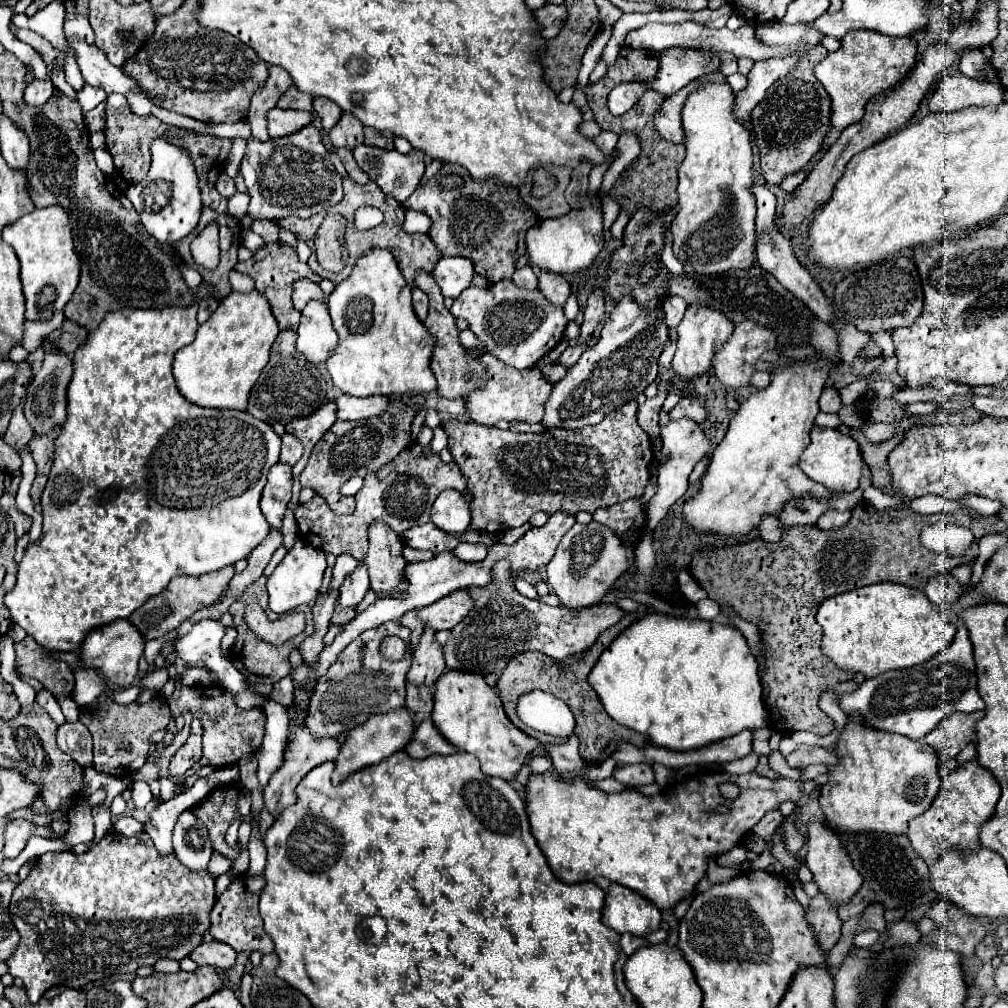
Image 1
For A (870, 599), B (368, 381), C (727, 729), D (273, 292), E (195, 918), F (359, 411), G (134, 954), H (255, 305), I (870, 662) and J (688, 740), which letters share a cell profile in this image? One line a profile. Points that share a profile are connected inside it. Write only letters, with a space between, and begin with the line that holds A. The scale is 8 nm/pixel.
A I
B
C J
D
E G
F
H

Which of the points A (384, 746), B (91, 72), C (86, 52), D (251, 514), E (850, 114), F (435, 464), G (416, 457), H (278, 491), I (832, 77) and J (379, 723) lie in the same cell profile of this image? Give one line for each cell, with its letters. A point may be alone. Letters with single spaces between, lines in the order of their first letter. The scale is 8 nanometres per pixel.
A J
B C
D
E I
F G
H

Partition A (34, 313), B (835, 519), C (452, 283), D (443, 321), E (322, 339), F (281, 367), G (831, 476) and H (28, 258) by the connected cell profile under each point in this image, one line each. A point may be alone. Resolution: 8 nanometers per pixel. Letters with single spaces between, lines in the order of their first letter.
A H
B
C
D
E
F
G

